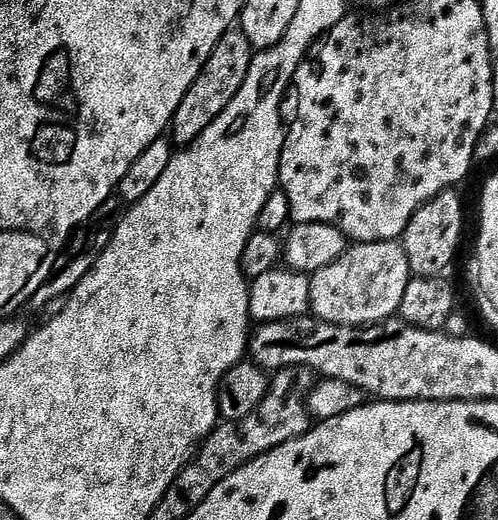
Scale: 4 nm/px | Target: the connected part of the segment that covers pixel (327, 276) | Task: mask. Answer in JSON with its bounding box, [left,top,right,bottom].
[310,240,414,325]

